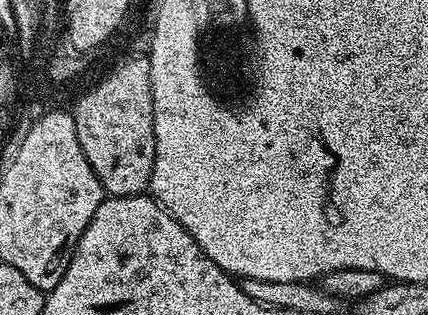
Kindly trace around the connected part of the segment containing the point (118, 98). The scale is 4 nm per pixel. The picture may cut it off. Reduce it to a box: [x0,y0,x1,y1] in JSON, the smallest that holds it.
[73,61,156,197]

